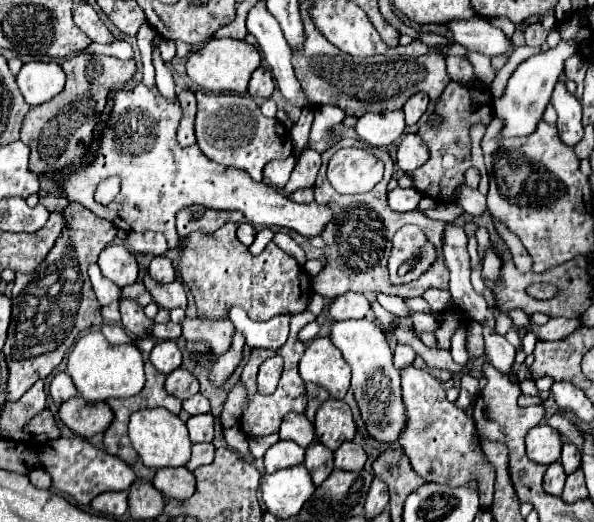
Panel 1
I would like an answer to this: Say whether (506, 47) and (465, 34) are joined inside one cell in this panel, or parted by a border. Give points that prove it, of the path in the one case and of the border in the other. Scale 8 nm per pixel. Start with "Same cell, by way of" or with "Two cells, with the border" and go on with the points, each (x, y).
Same cell, by way of (484, 40)

